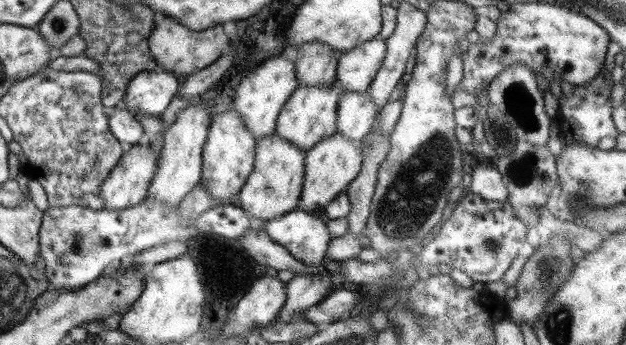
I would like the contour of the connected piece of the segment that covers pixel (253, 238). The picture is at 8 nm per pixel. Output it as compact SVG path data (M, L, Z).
M251 229L238 239L245 252L253 258L253 262L276 271L288 271L295 275L319 275L323 272L320 265L306 267L292 258L281 246L271 242L264 229Z

